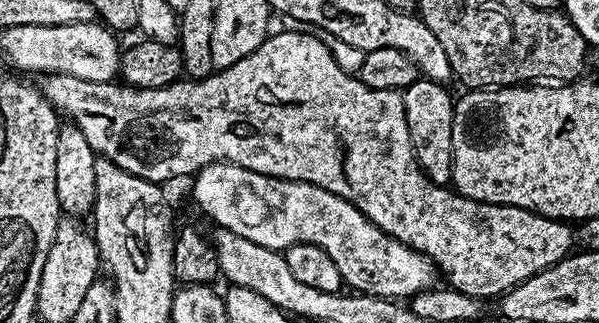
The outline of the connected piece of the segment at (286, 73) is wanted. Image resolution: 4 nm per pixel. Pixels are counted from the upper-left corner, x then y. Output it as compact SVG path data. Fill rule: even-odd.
M275 30L273 33L267 34L265 41L255 51L248 53L246 57L236 61L231 67L224 67L217 73L212 73L203 81L177 81L162 88L138 88L123 85L118 81L97 83L96 81L77 79L71 75L51 75L46 73L41 76L40 90L42 96L53 105L55 111L65 116L69 122L75 123L80 129L80 133L84 133L84 137L88 137L88 145L92 145L94 152L101 158L110 159L116 165L120 165L120 169L124 169L136 177L147 179L159 185L166 185L169 179L178 179L181 175L190 177L201 171L209 163L225 161L238 163L244 169L252 169L256 173L264 173L277 179L291 179L297 183L311 183L320 189L338 195L356 209L360 209L360 213L364 213L364 217L368 217L368 221L372 221L380 229L384 229L384 233L388 233L396 241L408 245L422 255L427 255L434 263L435 268L441 274L443 271L450 278L447 279L449 286L453 287L455 291L471 295L473 299L479 301L487 301L486 299L490 298L493 300L495 297L505 295L507 291L511 291L516 285L528 281L528 277L548 269L553 263L559 263L560 260L571 254L573 247L570 246L574 243L574 235L570 232L571 224L569 222L561 219L550 219L546 215L538 215L534 211L520 209L519 207L509 207L503 203L481 203L458 194L449 186L439 185L433 183L431 179L427 179L422 171L422 166L418 164L418 158L408 133L408 121L404 113L402 91L378 91L375 88L370 88L361 82L357 74L352 73L352 75L349 75L334 60L334 55L329 49L316 36L309 35L306 32L309 30L298 30L302 31L276 32L277 30Z

